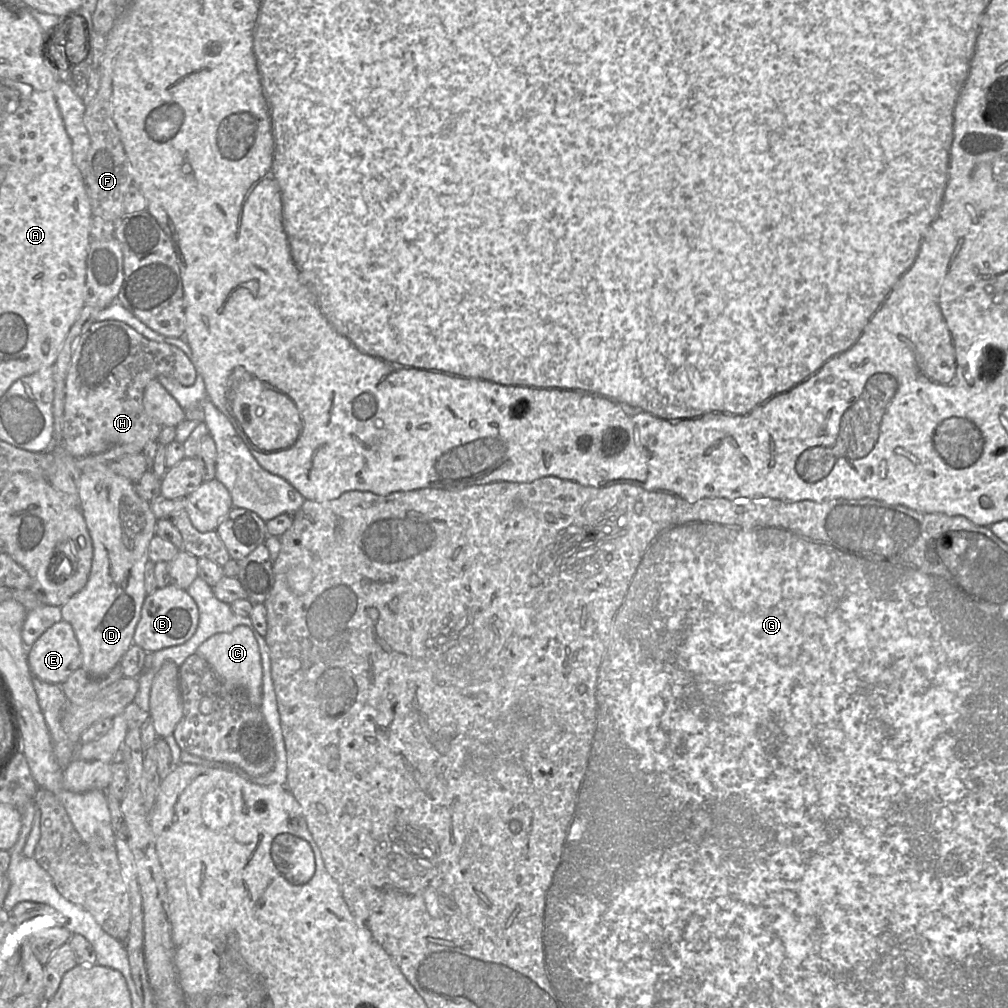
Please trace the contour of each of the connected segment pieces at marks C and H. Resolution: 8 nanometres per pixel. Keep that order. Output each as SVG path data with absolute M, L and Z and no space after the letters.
M238 626L230 633L216 634L200 645L195 654L210 665L227 689L243 693L252 706L260 708L263 672L259 646L252 628Z
M118 320L92 322L79 338L71 358L60 445L72 456L82 458L103 453L115 445L134 445L143 449L148 442L157 441L162 426L147 414L143 398L149 382L159 376L172 378L182 386L191 386L196 380L196 367L177 347L149 340L124 322Z

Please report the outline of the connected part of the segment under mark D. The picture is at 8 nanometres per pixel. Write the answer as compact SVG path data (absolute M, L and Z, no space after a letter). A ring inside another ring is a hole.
M111 471L83 472L79 480L80 510L84 516L93 544L92 567L85 587L61 606L62 620L73 627L80 646L82 668L93 677L108 674L133 645L133 636L147 596L144 586L148 548L155 536L157 518L150 503L136 492L127 478Z

